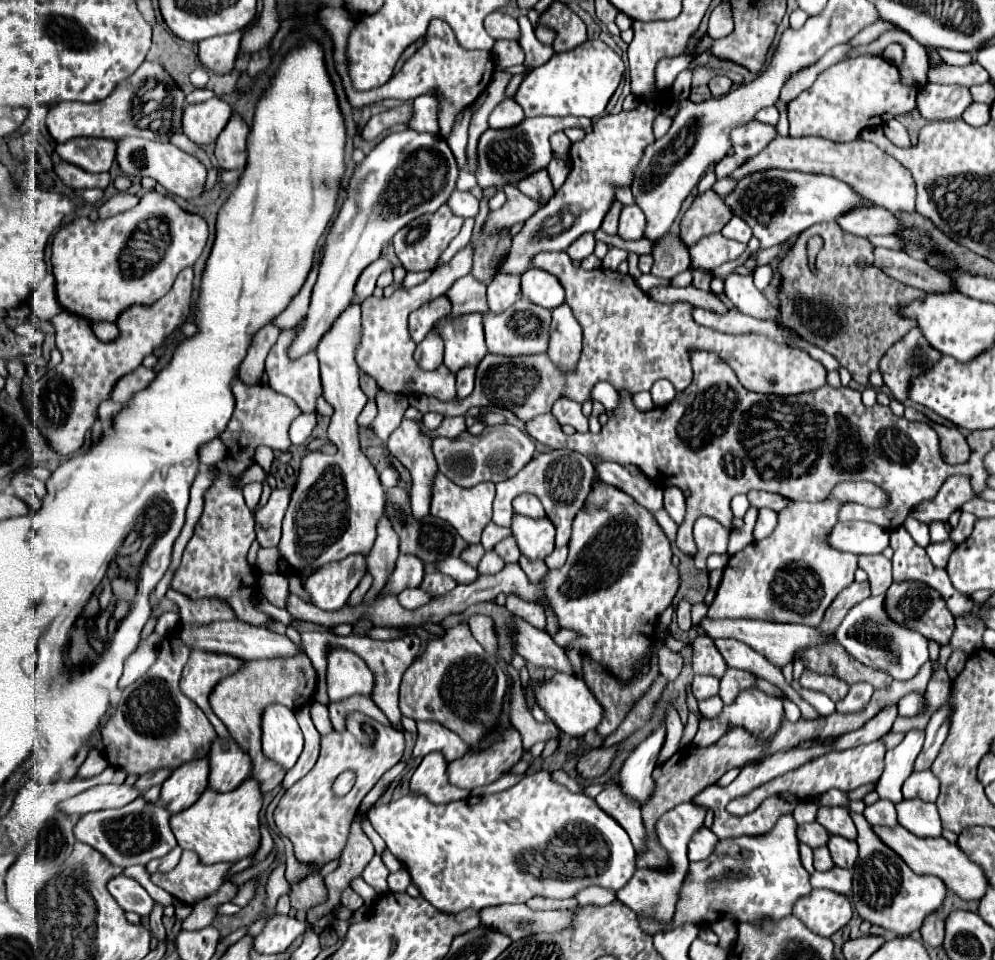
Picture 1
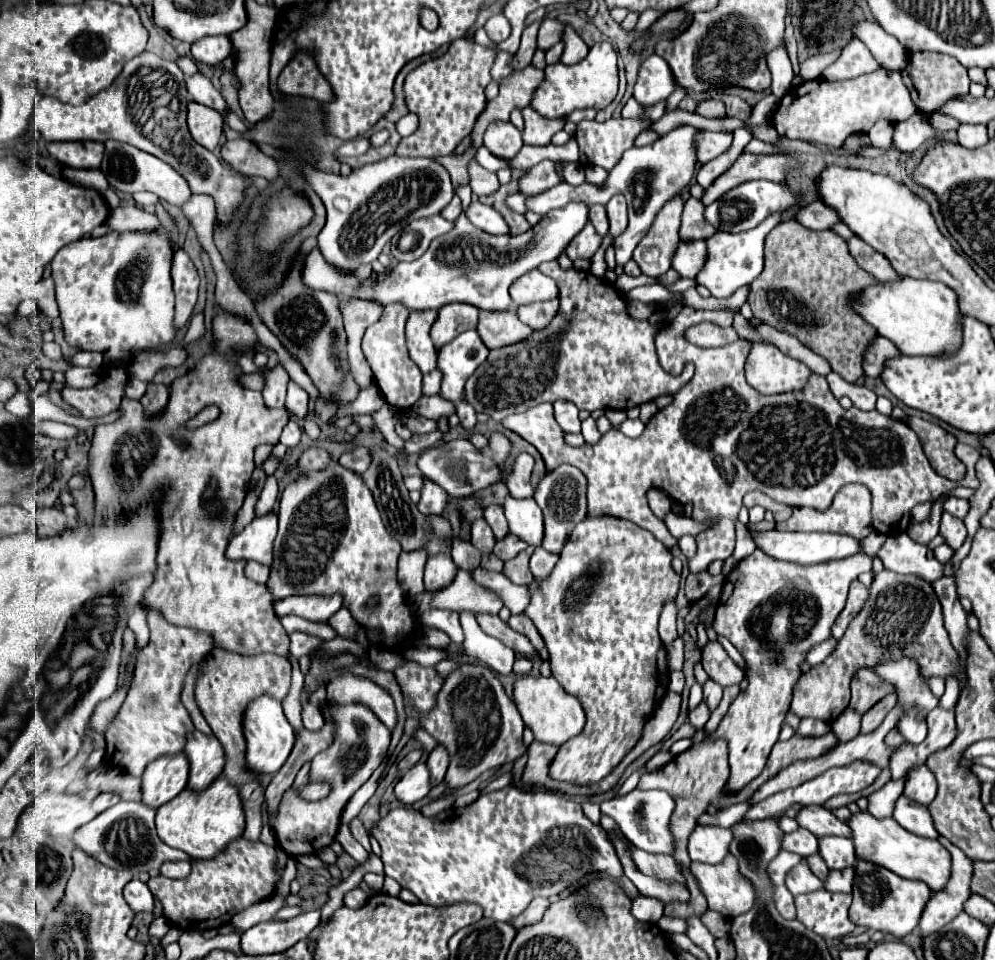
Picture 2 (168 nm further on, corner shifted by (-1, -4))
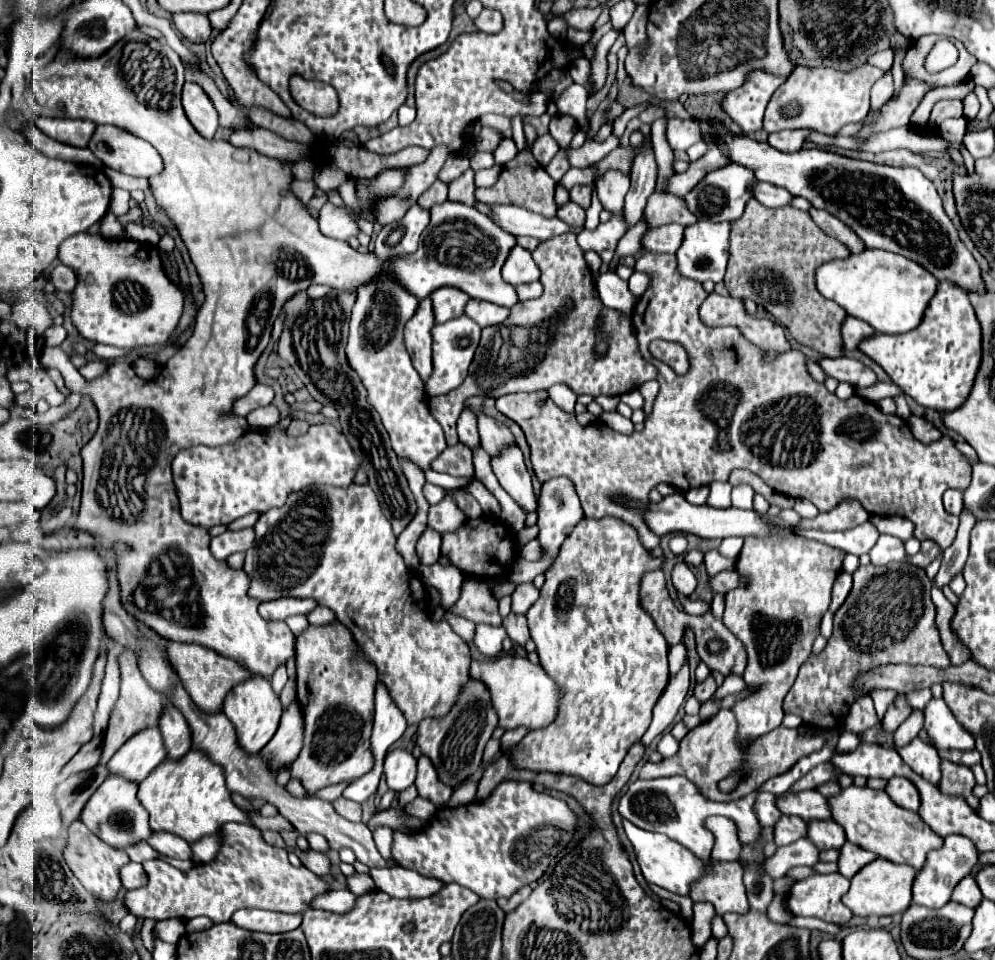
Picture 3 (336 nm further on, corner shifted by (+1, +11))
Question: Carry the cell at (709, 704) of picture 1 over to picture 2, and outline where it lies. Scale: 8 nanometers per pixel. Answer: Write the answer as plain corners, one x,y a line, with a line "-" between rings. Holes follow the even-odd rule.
699,703
693,711
689,711
689,723
691,723
695,729
701,729
701,727
707,723
709,715
711,715
711,711
707,709
707,705
705,705
705,703

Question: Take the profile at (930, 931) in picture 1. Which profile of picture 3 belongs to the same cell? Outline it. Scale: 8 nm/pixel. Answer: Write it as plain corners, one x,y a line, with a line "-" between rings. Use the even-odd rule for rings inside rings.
951,834
945,838
943,848
935,850
929,854
929,860
925,862
925,868
921,868
917,872
915,884
913,884
913,902
925,908
941,908
951,900
951,892
953,888
959,884
961,878
969,876
971,870
975,868
977,860
979,860
979,850
975,848
975,844
961,836
961,834

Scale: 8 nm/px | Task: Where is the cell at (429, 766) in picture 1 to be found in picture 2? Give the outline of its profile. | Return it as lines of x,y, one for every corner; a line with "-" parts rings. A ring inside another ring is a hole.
417,763
415,767
411,767
395,785
395,797
403,803
403,805
413,805
415,801
421,801
429,791
429,771
425,763

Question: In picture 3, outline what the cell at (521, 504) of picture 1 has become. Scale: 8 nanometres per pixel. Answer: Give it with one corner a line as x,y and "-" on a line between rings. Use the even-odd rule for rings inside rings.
477,412
477,427
480,436
480,443
491,456
499,456
501,450
509,444
517,444
515,436
507,426
497,422
491,416
485,416
483,412

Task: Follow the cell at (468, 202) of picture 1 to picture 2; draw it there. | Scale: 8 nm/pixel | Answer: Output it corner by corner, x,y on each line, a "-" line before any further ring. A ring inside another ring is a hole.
475,201
467,209
467,217
471,219
473,225
483,229
485,233
491,233
491,235
509,235
509,225
499,215
499,211
495,211
493,207
487,207
487,205
481,205
479,201

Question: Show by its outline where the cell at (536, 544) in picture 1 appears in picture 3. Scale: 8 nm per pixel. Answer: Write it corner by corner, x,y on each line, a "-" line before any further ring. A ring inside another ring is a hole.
517,446
505,448
501,456
491,460
493,472
503,486
503,490
525,510
535,512
537,510
537,498
531,486
531,474
523,462
523,454

